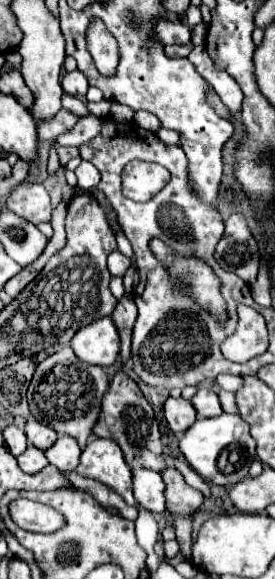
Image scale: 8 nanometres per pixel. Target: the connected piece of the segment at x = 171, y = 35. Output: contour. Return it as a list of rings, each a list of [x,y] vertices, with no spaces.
[[[158,20],[154,34],[162,44],[188,44],[192,30],[184,22],[182,22],[182,26],[178,26],[172,20]]]

